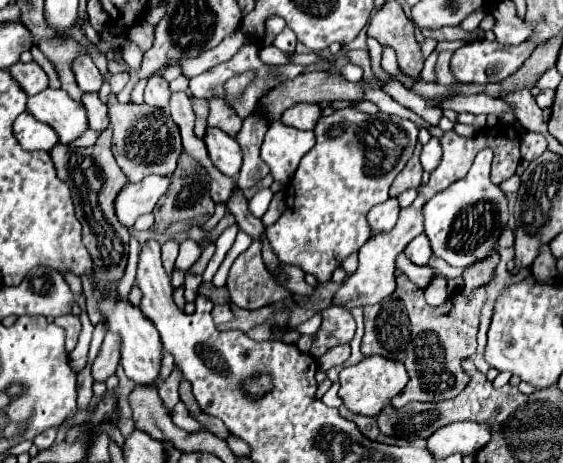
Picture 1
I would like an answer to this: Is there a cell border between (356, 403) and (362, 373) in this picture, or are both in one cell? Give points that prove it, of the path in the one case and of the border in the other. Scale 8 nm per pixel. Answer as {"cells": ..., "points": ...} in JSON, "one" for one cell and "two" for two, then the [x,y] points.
{"cells":"one","points":[[354,403]]}

